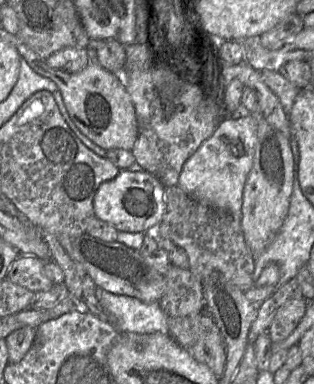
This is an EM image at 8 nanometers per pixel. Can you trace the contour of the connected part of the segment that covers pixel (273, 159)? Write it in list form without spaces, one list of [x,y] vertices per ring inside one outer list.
[[[249,87],[243,88],[241,104],[246,106],[257,123],[254,162],[244,185],[241,209],[241,227],[255,261],[275,239],[287,216],[293,190],[294,159],[290,138],[266,121],[256,94]]]

